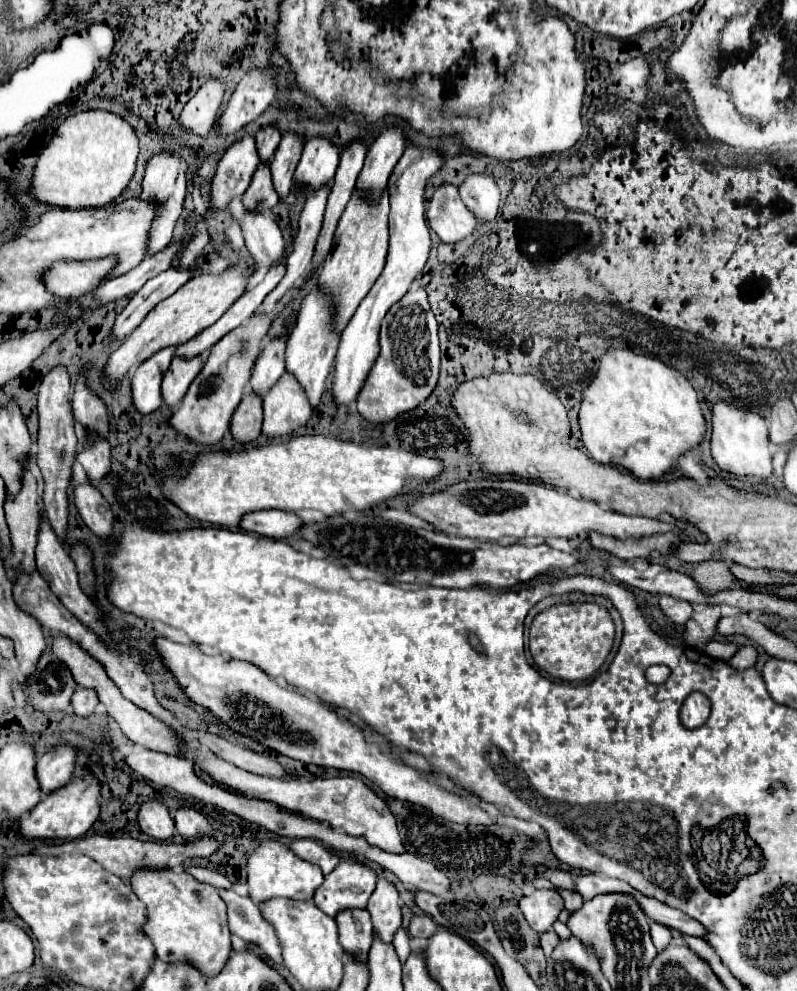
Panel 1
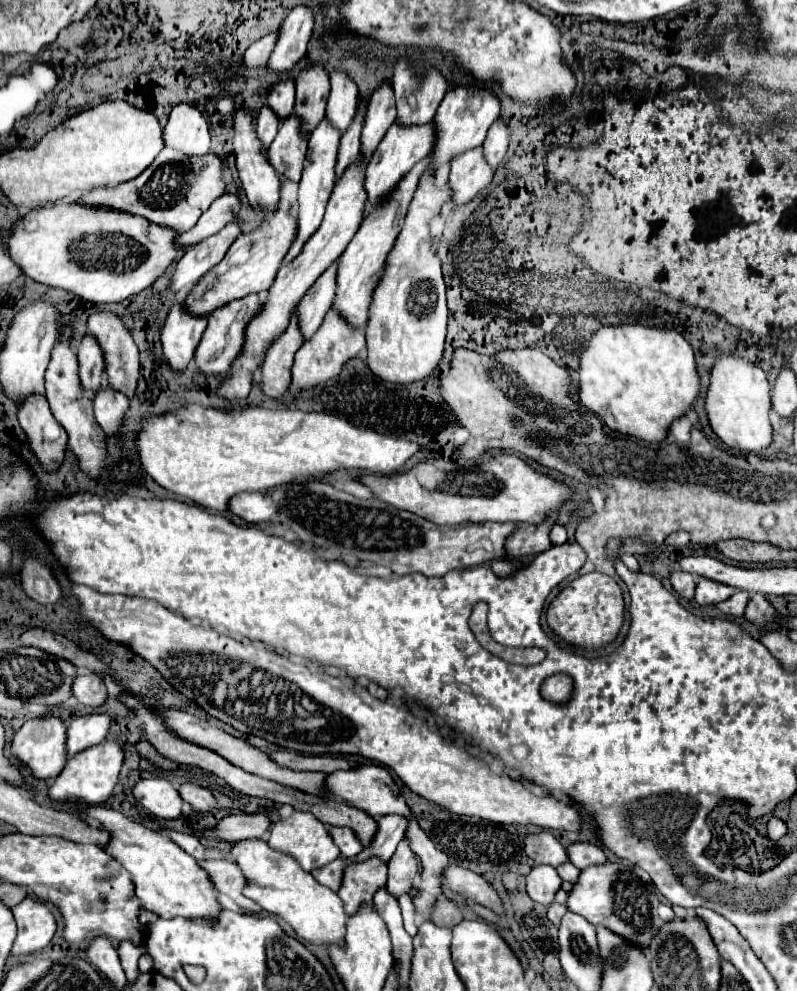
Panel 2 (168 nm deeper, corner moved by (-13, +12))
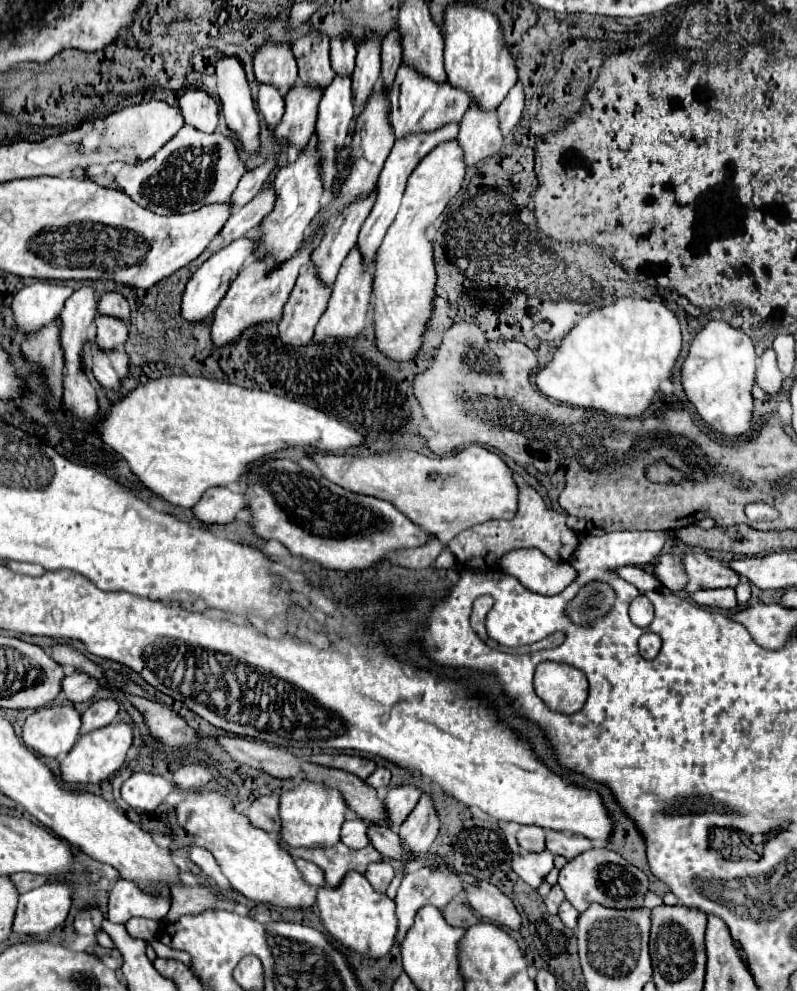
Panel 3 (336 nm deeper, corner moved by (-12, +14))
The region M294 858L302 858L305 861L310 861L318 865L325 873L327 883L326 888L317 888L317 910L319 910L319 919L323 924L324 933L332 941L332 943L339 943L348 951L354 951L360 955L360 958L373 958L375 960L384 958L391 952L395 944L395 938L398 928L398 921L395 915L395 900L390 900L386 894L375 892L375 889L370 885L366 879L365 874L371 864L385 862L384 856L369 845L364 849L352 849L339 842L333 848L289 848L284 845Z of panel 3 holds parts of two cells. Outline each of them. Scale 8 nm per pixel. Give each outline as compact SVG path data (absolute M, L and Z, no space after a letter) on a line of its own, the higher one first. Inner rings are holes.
M339 842L333 848L289 848L284 845L294 858L302 858L318 865L325 873L328 887L337 889L348 873L366 874L371 864L385 862L384 856L369 845L364 849L352 849Z
M348 873L337 889L317 888L317 910L324 933L332 941L348 951L354 951L360 958L384 958L395 944L398 921L395 915L395 900L386 894L375 892L365 875Z

